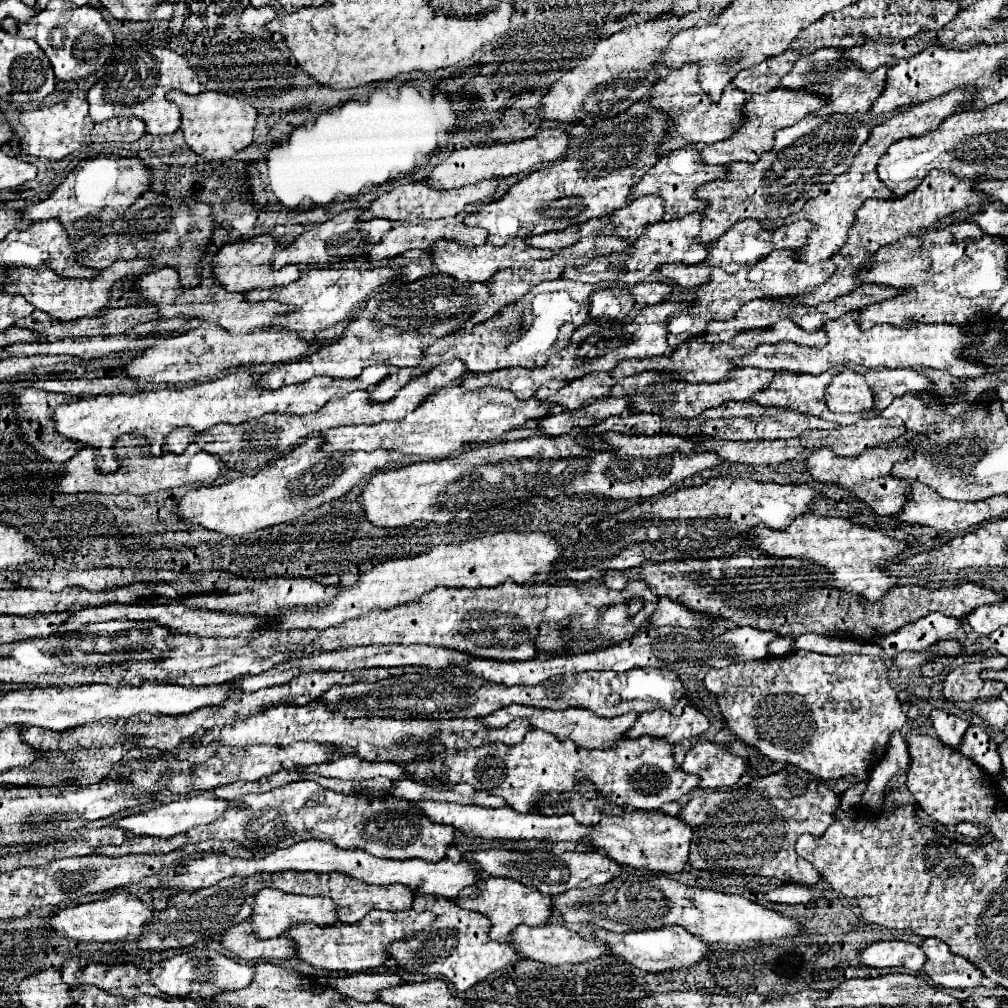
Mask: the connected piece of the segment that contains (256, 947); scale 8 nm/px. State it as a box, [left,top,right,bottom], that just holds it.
[222,921,296,961]

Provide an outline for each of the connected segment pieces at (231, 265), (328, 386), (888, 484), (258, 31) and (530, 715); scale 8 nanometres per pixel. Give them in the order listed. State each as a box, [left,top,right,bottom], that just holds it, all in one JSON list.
[[212,235,302,291],[52,363,392,473],[806,447,910,515],[238,7,276,37],[482,705,636,749]]

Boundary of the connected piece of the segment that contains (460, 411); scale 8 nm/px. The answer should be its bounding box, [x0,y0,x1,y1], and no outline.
[322,381,564,459]

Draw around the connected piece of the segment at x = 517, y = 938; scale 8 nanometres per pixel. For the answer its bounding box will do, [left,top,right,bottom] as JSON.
[506,923,608,965]

